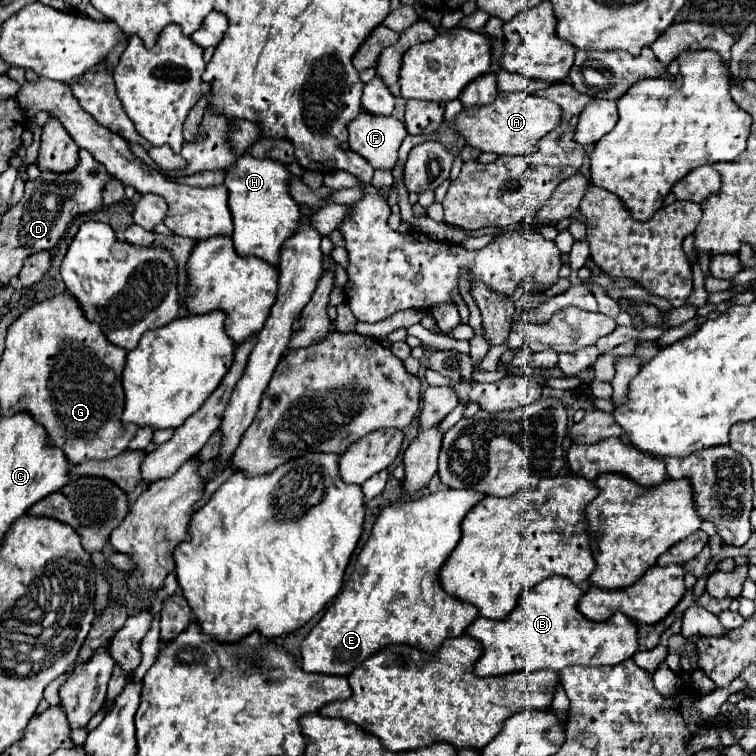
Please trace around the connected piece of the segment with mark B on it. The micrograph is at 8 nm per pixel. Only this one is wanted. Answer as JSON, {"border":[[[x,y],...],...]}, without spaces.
{"border":[[[551,576],[537,586],[529,588],[523,592],[523,598],[515,606],[515,610],[501,622],[497,620],[487,620],[487,618],[477,618],[469,628],[467,634],[473,636],[483,644],[483,656],[479,658],[475,666],[477,676],[503,676],[511,674],[517,670],[545,670],[551,668],[555,672],[563,670],[565,666],[581,664],[581,666],[615,666],[621,664],[623,660],[631,658],[637,652],[637,626],[633,620],[627,620],[623,614],[611,616],[607,622],[593,622],[587,620],[579,610],[577,602],[583,596],[583,590],[577,584],[571,584],[571,580],[561,578],[561,576]]]}

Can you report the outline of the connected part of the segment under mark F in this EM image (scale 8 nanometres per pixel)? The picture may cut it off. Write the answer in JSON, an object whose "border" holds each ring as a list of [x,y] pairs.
{"border":[[[361,110],[361,114],[349,124],[349,148],[363,156],[375,170],[393,170],[397,164],[399,146],[405,136],[405,124],[393,116],[371,116]]]}

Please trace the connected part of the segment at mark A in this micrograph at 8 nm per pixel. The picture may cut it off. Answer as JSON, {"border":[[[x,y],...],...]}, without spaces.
{"border":[[[511,92],[511,94],[499,94],[493,104],[481,106],[481,108],[469,108],[461,110],[461,114],[455,118],[453,128],[463,134],[469,146],[481,150],[481,152],[493,152],[493,154],[521,154],[527,156],[531,152],[537,152],[537,142],[559,126],[563,110],[559,104],[527,94],[527,92]]]}

